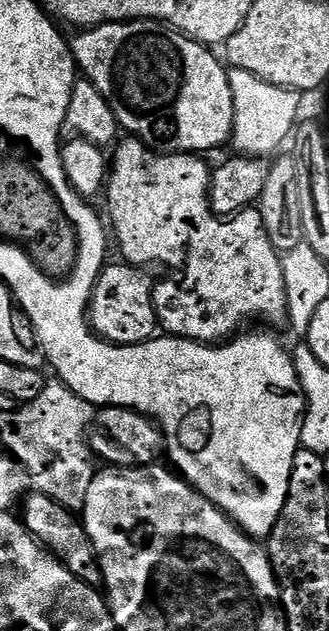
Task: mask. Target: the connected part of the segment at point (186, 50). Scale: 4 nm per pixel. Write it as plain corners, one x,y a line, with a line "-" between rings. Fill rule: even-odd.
156,20
105,22
71,38
73,60
78,71
99,88
126,135
144,142
151,150
163,154
191,154
213,150
233,136
235,108
231,96
229,70
216,58
210,47
188,38
180,30

